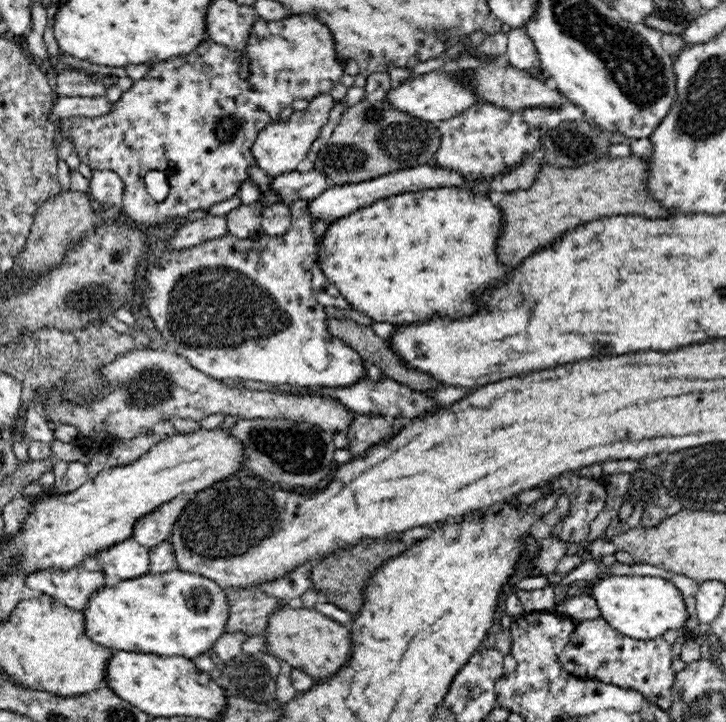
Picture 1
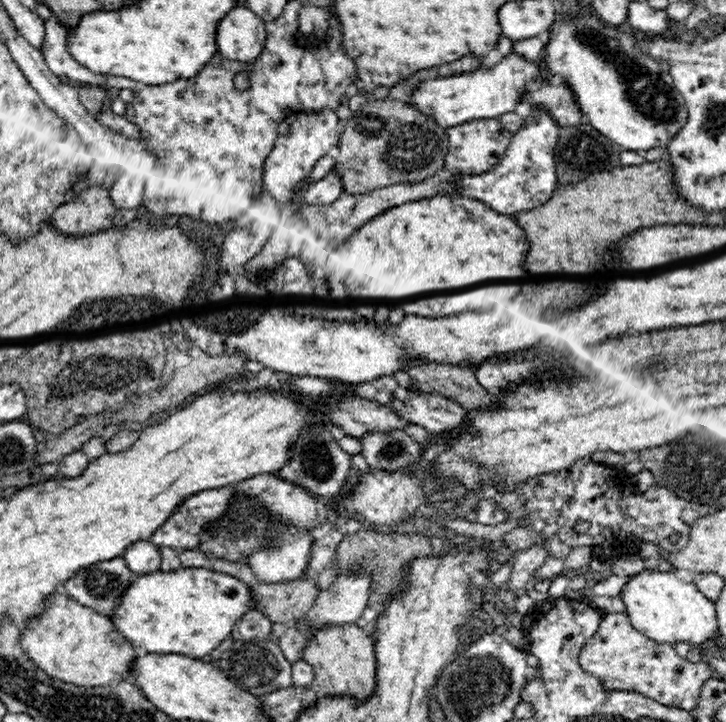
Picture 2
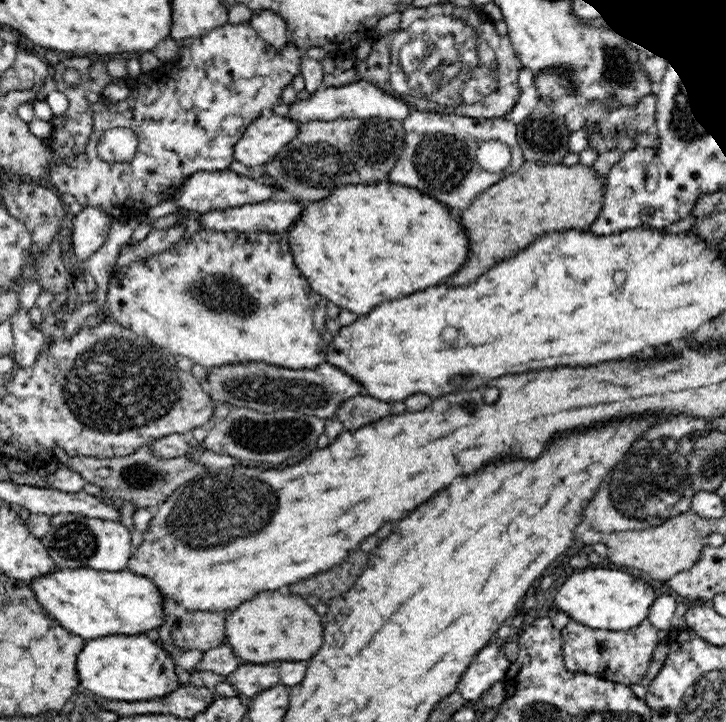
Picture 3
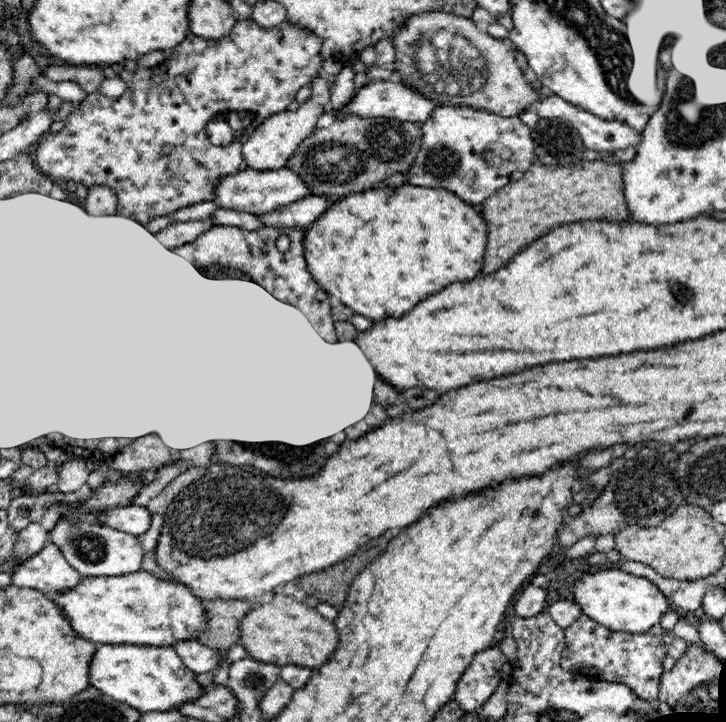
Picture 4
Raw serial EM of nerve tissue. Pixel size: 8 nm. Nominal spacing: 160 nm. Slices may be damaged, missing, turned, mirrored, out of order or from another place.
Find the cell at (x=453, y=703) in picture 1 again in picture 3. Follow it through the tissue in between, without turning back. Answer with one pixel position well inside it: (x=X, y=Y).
(x=489, y=666)

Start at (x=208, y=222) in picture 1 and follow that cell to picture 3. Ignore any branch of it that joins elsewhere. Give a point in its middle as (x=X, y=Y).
(x=159, y=240)

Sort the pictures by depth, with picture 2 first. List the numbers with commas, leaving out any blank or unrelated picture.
2, 1, 4, 3

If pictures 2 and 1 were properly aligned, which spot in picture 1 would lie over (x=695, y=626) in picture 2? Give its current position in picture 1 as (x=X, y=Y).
(x=689, y=629)

